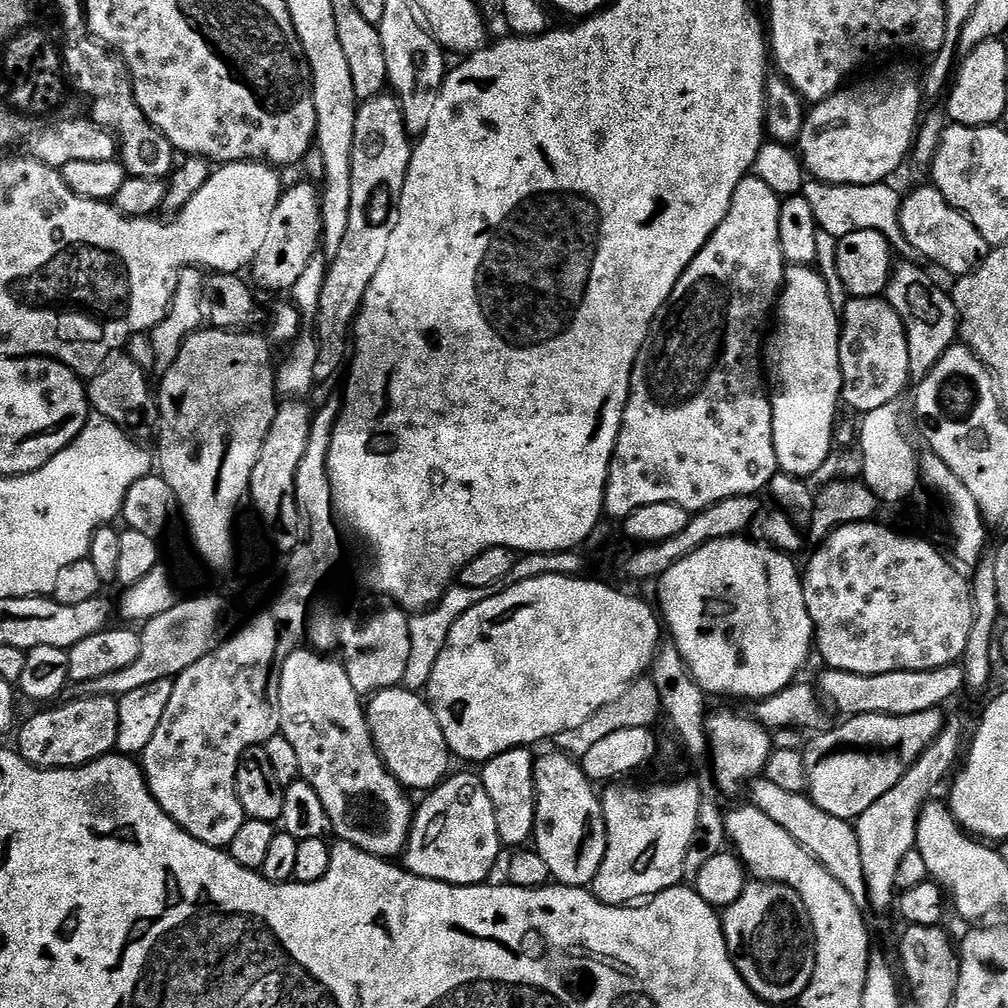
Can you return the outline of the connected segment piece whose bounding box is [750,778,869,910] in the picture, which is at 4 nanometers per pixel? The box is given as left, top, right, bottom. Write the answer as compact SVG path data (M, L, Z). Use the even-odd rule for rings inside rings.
M757 778L750 785L752 791L751 807L762 810L762 814L772 823L777 824L779 831L785 836L794 838L794 842L802 845L821 867L839 882L842 890L854 898L854 902L864 910L869 907L866 890L866 874L862 871L862 854L858 847L858 834L853 821L834 818L834 814L826 814L826 810L818 810L813 800L809 800L804 792L790 792L780 789L775 782L766 778Z

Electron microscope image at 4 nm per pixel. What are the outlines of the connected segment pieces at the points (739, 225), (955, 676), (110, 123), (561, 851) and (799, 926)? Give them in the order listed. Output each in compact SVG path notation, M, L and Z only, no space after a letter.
M753 174L745 176L742 182L738 182L738 190L734 190L734 198L730 202L730 210L726 218L722 218L718 230L714 230L714 234L708 239L706 246L702 246L702 250L690 262L690 266L686 266L670 298L652 319L648 337L632 371L632 385L622 414L618 442L612 451L608 485L604 491L604 511L609 517L612 515L616 522L623 521L624 517L642 506L654 506L658 502L670 502L674 506L682 506L682 510L686 510L689 514L695 514L726 498L756 496L763 493L767 489L770 478L774 478L778 465L774 454L772 397L766 387L765 373L762 371L762 349L766 344L766 333L769 331L774 309L780 299L786 271L786 261L778 238L780 202L781 197Z
M960 666L922 670L921 672L891 672L890 674L850 674L824 670L818 683L818 696L827 707L841 712L841 717L862 714L922 714L922 710L940 708L951 696L964 688L963 670Z
M112 76L112 80L100 80L100 88L96 88L96 92L108 92L108 96L96 96L96 100L90 104L91 123L105 128L116 137L118 159L124 165L125 173L128 176L159 180L171 176L174 167L172 143L150 123L146 114L142 114L132 93L132 84L124 84L124 76Z
M551 750L543 757L537 759L534 766L534 786L536 787L536 830L534 833L534 851L546 861L546 866L550 866L550 874L552 880L557 884L565 884L571 888L588 888L592 880L598 874L598 870L602 866L602 858L606 854L606 846L608 845L608 835L606 834L606 822L604 821L604 805L598 792L595 792L593 781L589 780L583 767L573 757L565 755L559 750Z
M752 880L742 890L742 898L723 909L722 923L728 953L752 993L772 1006L799 1001L814 974L816 946L808 909L790 885Z

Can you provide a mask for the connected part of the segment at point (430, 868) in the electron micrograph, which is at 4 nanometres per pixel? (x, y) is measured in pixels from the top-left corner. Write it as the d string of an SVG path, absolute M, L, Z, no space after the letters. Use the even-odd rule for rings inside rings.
M460 772L440 781L415 809L408 845L402 853L403 867L416 876L447 884L482 884L489 879L502 853L494 802L486 794L479 775Z

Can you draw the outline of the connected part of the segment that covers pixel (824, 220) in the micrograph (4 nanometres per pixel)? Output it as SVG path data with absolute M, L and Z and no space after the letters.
M819 182L810 184L810 188L802 188L800 195L806 198L814 211L817 227L837 240L855 230L878 230L888 240L893 251L906 262L921 263L922 255L910 244L902 232L900 222L901 193L897 193L889 183L879 184L842 184L825 185Z

